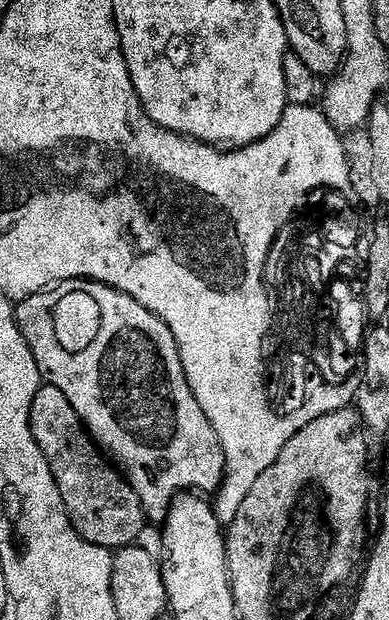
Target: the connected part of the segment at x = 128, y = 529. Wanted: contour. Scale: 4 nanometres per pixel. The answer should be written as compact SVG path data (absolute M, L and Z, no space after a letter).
M45 383L38 390L38 394L34 394L34 402L30 406L30 430L34 434L34 442L38 442L42 454L46 454L46 462L50 462L54 482L58 482L62 502L66 506L68 517L76 533L86 542L109 550L119 550L135 545L139 541L136 539L144 532L144 524L146 525L142 502L138 494L134 494L128 481L100 451L96 441L88 435L88 429L84 427L83 420L78 418L78 414L74 414L74 406L70 406L70 401L66 398L66 394L62 394L62 390Z

